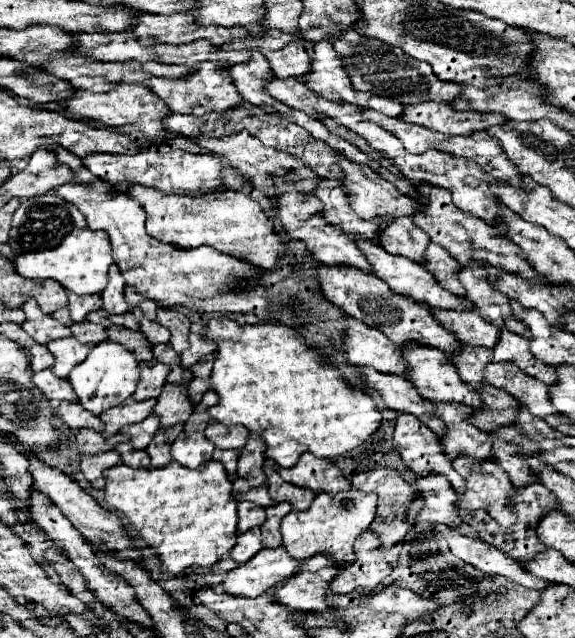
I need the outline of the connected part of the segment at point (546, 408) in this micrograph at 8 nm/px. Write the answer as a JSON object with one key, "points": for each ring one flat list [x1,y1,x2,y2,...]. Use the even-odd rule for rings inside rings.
{"points":[[489,363,485,367,485,381,509,391,509,395,513,395,521,407,527,407,534,417,545,419,559,415,547,397,547,385,521,373,515,363]]}

